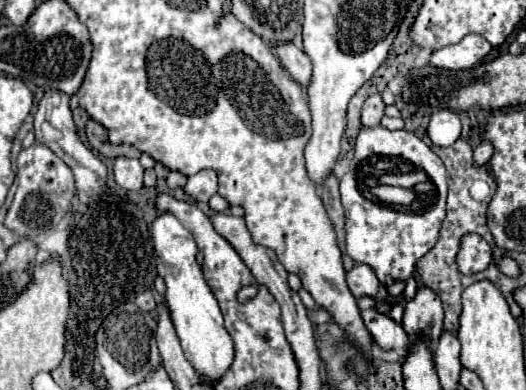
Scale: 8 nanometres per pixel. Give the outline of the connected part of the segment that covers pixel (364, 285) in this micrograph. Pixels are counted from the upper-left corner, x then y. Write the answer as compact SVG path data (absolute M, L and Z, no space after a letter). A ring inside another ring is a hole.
M355 264L353 270L347 272L347 284L355 298L365 298L365 296L375 298L381 290L381 282L377 274L369 266L363 266L363 264Z

